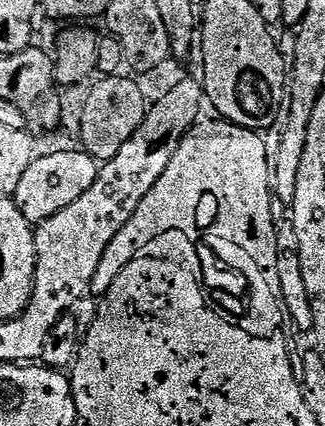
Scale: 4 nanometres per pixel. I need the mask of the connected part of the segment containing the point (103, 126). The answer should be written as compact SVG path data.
M135 78L130 79L104 79L96 83L88 91L84 99L84 108L80 111L80 139L83 150L87 151L97 161L113 159L134 137L134 133L142 125L146 112L144 95L135 83Z

